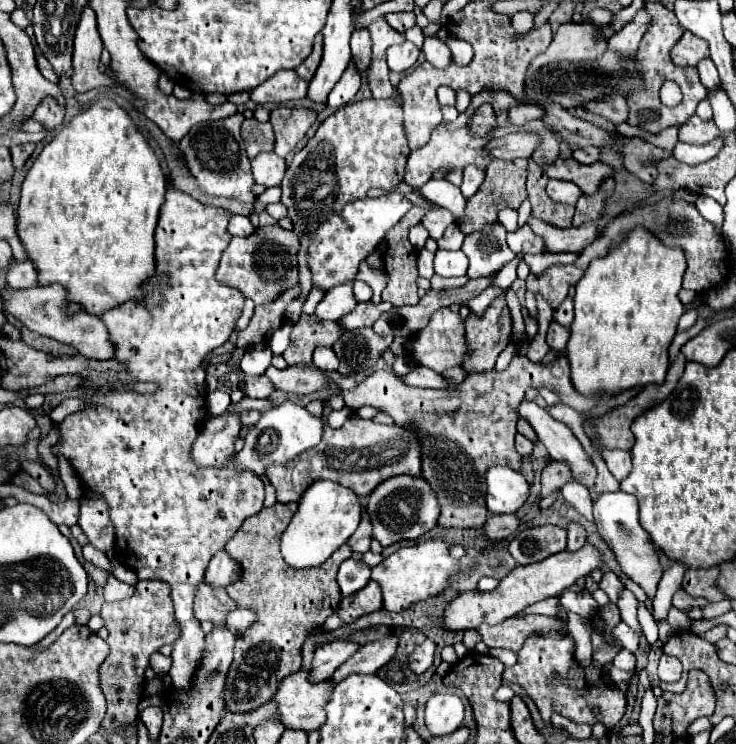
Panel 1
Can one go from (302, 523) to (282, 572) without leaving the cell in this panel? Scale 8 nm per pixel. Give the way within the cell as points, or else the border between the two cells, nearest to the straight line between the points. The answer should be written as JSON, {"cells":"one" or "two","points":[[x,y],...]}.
{"cells":"two","points":[[298,502],[296,514],[292,517],[288,528],[282,533],[281,552],[284,561],[294,569],[307,569],[323,565],[333,553]]}

